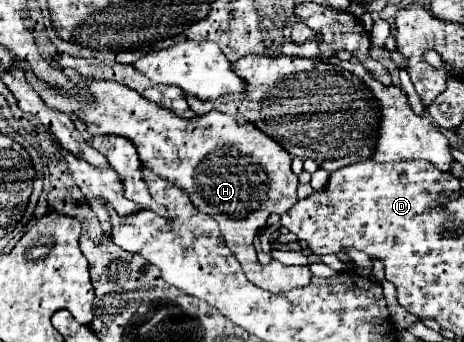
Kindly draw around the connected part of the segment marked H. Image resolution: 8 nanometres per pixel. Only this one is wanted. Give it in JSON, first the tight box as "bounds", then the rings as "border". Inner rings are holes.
{"bounds":[73,80,312,292],"border":[[[88,80],[88,86],[94,100],[73,109],[84,112],[87,131],[91,135],[114,134],[132,140],[146,168],[186,190],[192,204],[220,224],[220,232],[232,254],[240,260],[246,278],[270,292],[286,292],[310,284],[312,272],[306,266],[284,266],[280,262],[262,266],[254,256],[250,258],[250,238],[268,218],[266,212],[282,215],[298,202],[298,176],[290,168],[292,156],[278,142],[258,132],[254,124],[238,124],[218,110],[194,122],[176,116],[118,82]],[[248,212],[252,216],[256,212],[254,224],[248,224]]]}

